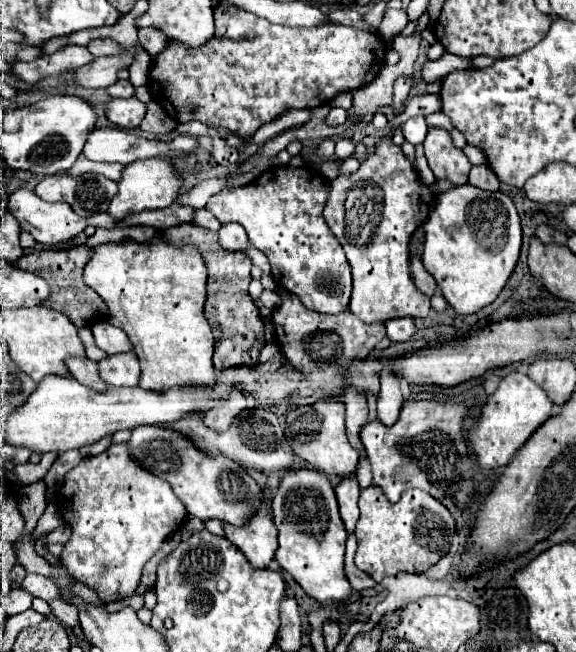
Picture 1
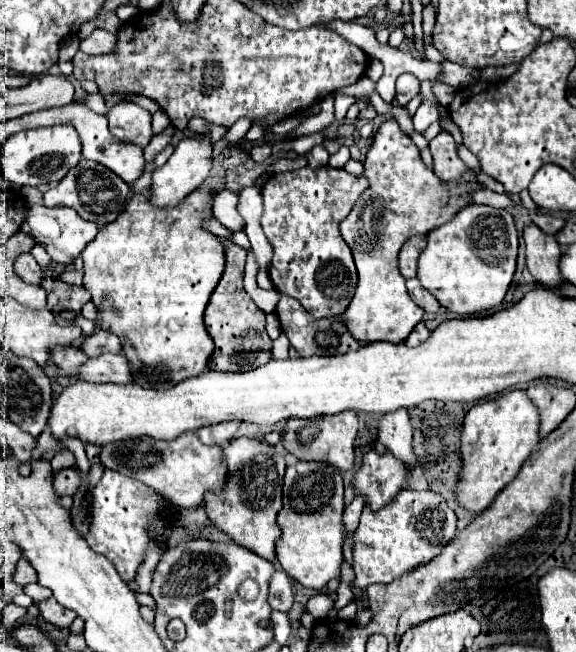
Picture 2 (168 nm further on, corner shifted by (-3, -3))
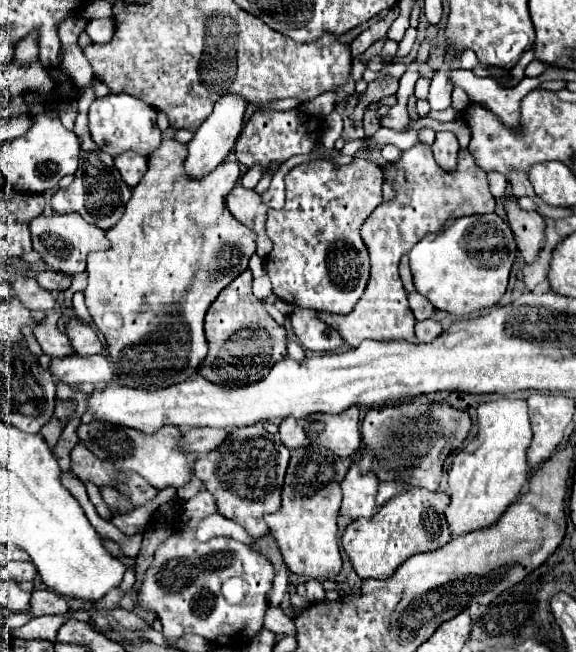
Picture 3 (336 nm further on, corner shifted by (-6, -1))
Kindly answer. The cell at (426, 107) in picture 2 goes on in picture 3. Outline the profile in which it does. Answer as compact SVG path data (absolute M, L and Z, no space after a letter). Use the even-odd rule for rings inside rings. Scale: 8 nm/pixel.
M447 51L447 61L445 65L435 73L433 81L431 81L431 89L429 89L429 95L427 95L427 103L431 107L431 111L441 111L441 109L447 109L451 105L451 83L447 79L447 71L451 69L449 65L449 59L455 55L455 51Z

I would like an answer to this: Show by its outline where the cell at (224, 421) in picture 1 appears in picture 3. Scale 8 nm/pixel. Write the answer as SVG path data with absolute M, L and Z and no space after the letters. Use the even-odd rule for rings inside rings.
M199 427L191 429L189 433L183 435L183 443L187 443L187 451L195 453L209 453L215 447L219 447L227 439L225 429L209 429L209 427Z

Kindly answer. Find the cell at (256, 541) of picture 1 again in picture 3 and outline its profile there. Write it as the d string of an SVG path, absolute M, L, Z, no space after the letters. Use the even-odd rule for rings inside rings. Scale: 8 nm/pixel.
M261 423L233 429L229 437L211 453L195 461L195 475L205 483L207 491L217 501L217 511L239 523L251 537L269 533L265 523L267 513L281 509L281 487L289 463L289 449L281 443L279 435L271 435Z

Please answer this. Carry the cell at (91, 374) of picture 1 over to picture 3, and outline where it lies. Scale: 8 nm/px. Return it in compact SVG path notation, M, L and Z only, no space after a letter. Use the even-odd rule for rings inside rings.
M57 301L56 304L55 308L49 311L47 317L45 317L47 323L43 323L43 327L35 327L33 333L35 333L35 337L37 337L37 341L39 341L39 345L41 345L41 349L43 349L45 355L63 359L63 357L75 355L75 349L71 347L71 341L65 335L65 331L61 331L59 327L55 327L55 323L59 321L60 313L58 312L61 312Z

